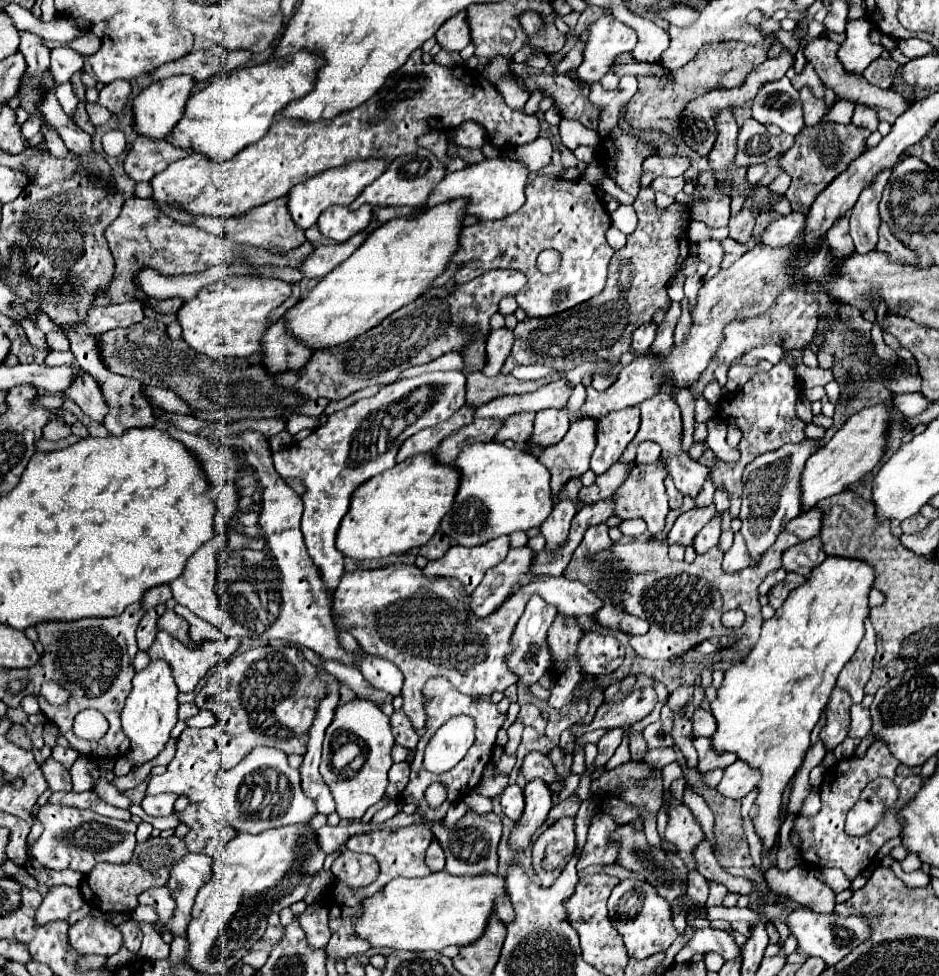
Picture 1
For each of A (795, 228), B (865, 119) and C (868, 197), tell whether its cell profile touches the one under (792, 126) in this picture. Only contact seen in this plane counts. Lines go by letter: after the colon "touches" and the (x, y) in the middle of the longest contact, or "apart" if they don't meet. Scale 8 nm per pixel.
A: apart
B: apart
C: apart

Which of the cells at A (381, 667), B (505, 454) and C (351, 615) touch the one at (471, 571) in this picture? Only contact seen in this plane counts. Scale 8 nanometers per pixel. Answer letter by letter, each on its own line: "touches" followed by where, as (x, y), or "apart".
A: apart
B: touches (480, 544)
C: touches (447, 577)

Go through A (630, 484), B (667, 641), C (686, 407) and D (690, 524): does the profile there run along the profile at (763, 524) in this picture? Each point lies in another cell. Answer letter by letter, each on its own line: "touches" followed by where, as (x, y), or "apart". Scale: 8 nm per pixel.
A: apart
B: touches (768, 548)
C: apart
D: apart

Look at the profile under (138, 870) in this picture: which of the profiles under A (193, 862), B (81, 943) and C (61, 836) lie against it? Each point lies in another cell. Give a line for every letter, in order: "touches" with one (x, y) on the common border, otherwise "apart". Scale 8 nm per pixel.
A: touches (175, 864)
B: touches (97, 909)
C: touches (112, 862)

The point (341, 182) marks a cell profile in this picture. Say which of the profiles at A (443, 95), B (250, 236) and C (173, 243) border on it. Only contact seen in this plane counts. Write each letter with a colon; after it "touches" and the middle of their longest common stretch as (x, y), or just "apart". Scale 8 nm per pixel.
A: touches (338, 167)
B: touches (291, 215)
C: apart

